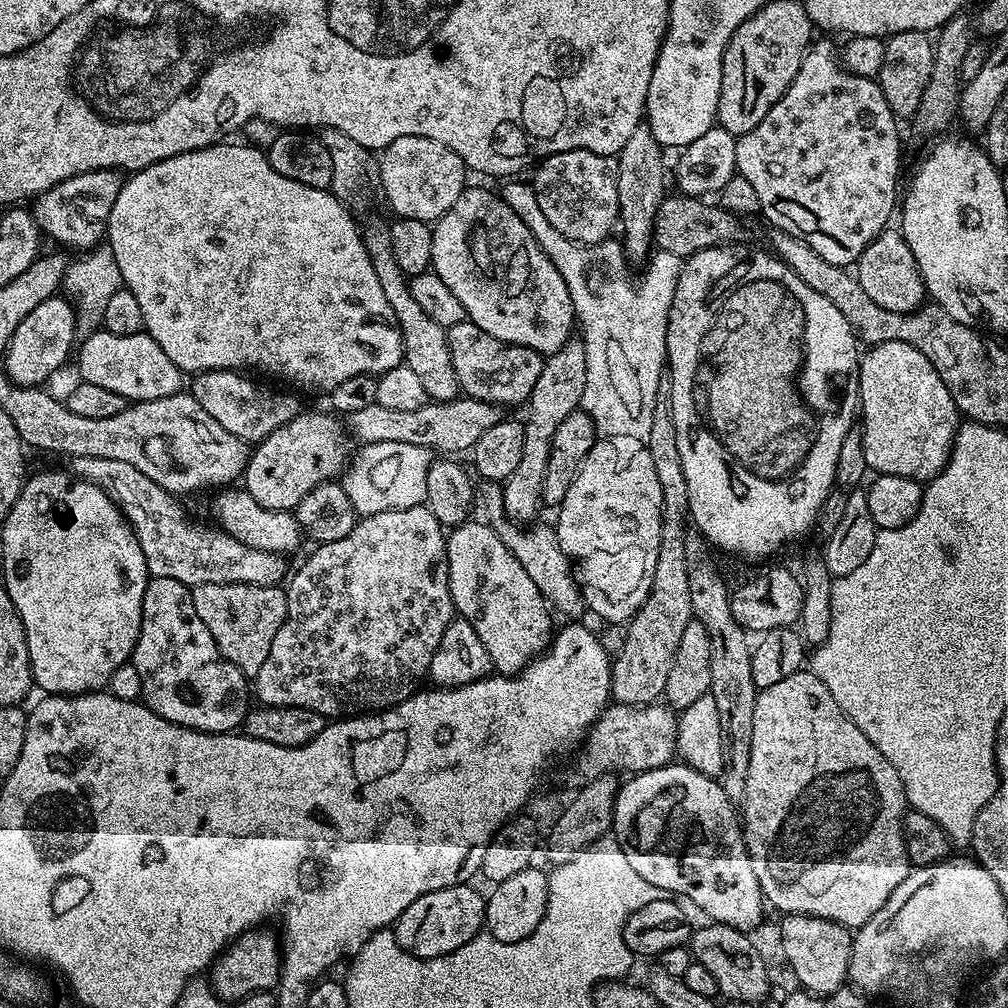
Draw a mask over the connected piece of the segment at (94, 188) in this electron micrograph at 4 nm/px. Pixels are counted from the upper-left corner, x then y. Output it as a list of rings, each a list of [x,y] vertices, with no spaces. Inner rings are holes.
[[[111,168],[94,170],[93,172],[80,172],[74,178],[66,178],[58,182],[50,190],[46,190],[40,196],[35,197],[34,215],[36,223],[40,225],[41,233],[52,240],[57,240],[60,244],[65,244],[68,248],[84,248],[80,250],[91,250],[105,239],[108,230],[108,219],[110,210],[114,210],[114,202],[118,199],[122,176],[119,171]]]

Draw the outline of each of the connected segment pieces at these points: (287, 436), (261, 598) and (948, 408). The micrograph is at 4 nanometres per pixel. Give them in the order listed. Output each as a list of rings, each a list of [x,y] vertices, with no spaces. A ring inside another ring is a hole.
[[[301,410],[290,422],[259,441],[251,449],[248,465],[244,467],[243,491],[249,492],[258,506],[283,512],[294,510],[298,502],[306,498],[310,490],[314,490],[314,486],[335,481],[354,455],[354,444],[345,425],[335,419],[339,420],[328,410]]]
[[[198,584],[192,588],[192,597],[198,618],[206,622],[206,630],[210,630],[210,638],[214,638],[221,654],[238,666],[245,677],[255,678],[270,654],[274,634],[278,634],[282,622],[288,617],[285,589],[257,584]]]
[[[906,342],[873,344],[867,351],[858,360],[858,420],[862,424],[862,450],[866,450],[869,469],[881,476],[932,480],[948,465],[956,430],[962,423],[954,398],[946,390],[946,382],[942,382],[930,358]]]

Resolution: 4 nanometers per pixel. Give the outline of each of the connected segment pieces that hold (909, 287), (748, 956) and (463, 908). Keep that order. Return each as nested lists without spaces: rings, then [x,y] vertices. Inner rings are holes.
[[[899,227],[885,228],[874,242],[870,242],[870,246],[866,246],[866,250],[862,250],[854,265],[854,275],[862,290],[866,290],[866,295],[885,310],[914,312],[925,303],[924,279]]]
[[[715,922],[705,923],[705,928],[700,928],[691,933],[690,951],[695,963],[706,966],[710,970],[710,975],[714,982],[718,982],[718,993],[725,1001],[741,1000],[749,1006],[756,1006],[759,1000],[764,1000],[768,996],[768,964],[764,961],[762,953],[756,949],[756,944],[751,939],[749,933],[739,932],[736,928],[731,928],[728,924],[717,924]]]
[[[468,882],[451,884],[448,888],[427,892],[418,897],[396,920],[394,931],[396,944],[417,960],[429,960],[450,954],[458,946],[466,946],[476,936],[481,935],[485,927],[485,897]]]

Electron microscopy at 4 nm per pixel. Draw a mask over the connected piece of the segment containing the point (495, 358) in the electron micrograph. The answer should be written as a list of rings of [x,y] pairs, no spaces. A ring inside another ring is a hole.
[[[471,322],[454,325],[447,333],[450,358],[465,397],[501,406],[523,405],[527,401],[534,390],[534,382],[538,382],[538,374],[542,374],[545,357],[541,353],[526,346],[502,342]]]

